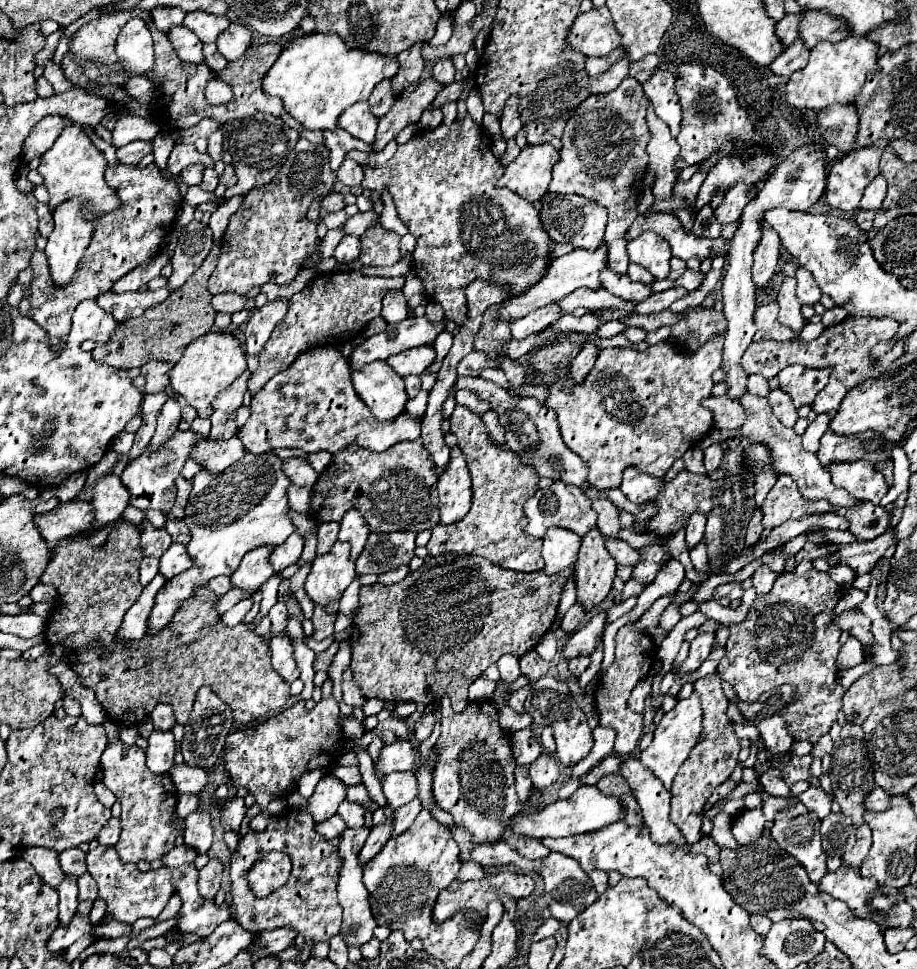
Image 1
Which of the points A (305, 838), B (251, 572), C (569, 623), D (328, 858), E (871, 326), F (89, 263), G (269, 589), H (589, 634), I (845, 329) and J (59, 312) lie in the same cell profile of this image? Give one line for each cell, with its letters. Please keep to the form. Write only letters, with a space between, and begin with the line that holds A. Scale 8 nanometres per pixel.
A D
B
C
E I
F J
G
H

